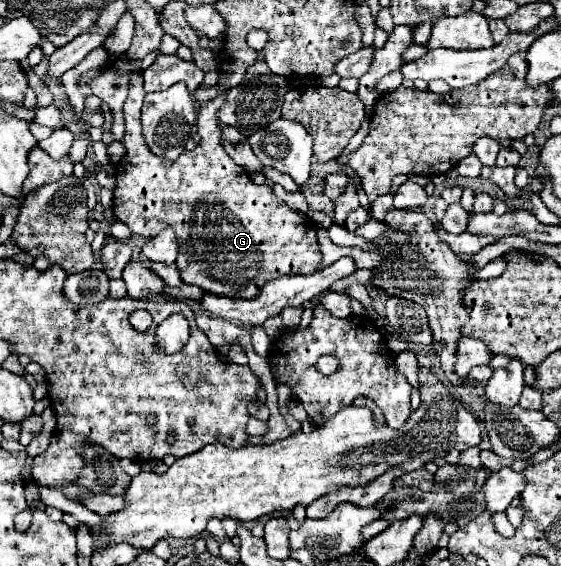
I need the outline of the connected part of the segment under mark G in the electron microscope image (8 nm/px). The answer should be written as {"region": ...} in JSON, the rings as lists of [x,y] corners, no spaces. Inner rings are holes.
{"region":[[[131,77],[129,97],[125,101],[125,137],[123,145],[127,149],[125,157],[115,169],[117,187],[113,191],[113,213],[119,221],[123,221],[131,233],[153,237],[165,225],[171,225],[177,233],[179,241],[179,257],[177,267],[181,271],[181,279],[187,285],[201,287],[205,293],[227,295],[253,299],[261,287],[275,279],[277,275],[310,275],[317,271],[322,262],[322,254],[317,247],[317,239],[313,233],[313,221],[305,213],[297,213],[289,209],[269,185],[255,185],[251,175],[245,173],[223,149],[221,145],[221,127],[217,121],[217,109],[225,103],[229,89],[221,89],[209,105],[201,105],[199,109],[199,135],[201,143],[193,151],[183,151],[175,161],[165,157],[157,157],[145,145],[145,135],[141,129],[141,107],[143,107],[143,77]]]}

